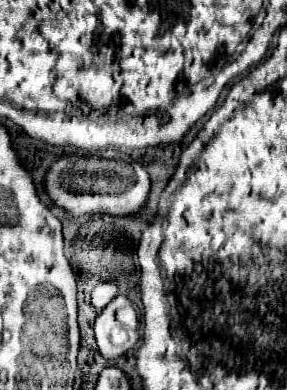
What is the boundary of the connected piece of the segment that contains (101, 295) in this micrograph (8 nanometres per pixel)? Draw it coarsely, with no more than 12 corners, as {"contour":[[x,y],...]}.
{"contour":[[98,283],[90,293],[90,303],[100,311],[118,293],[112,283]]}

